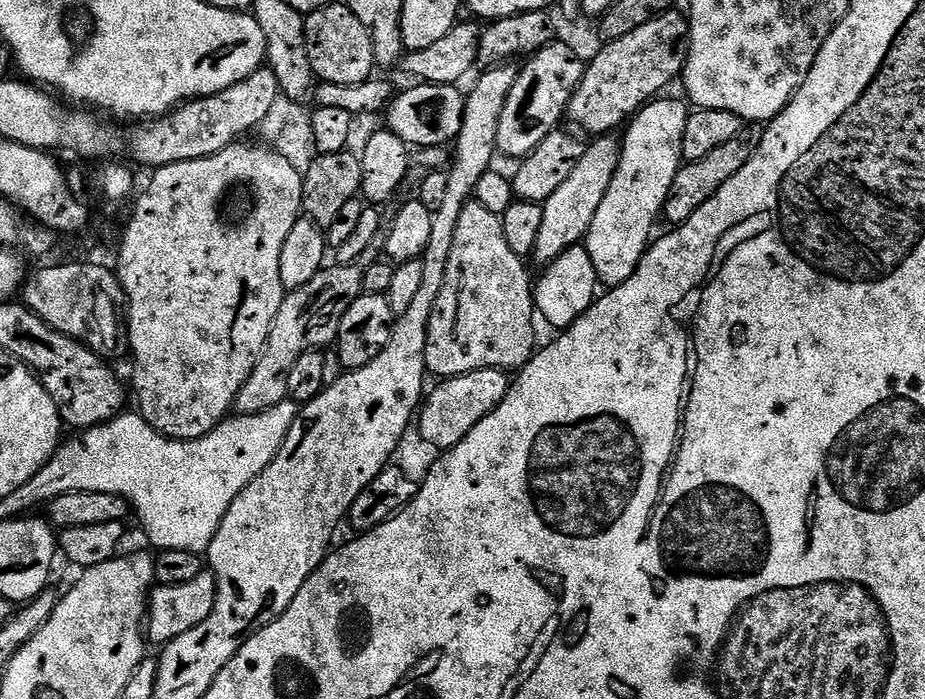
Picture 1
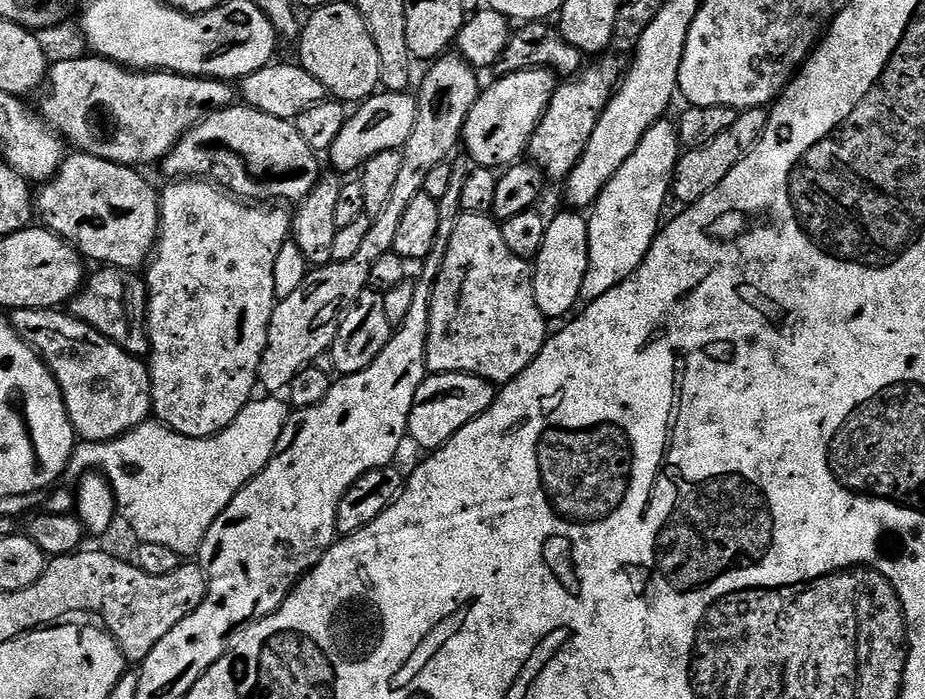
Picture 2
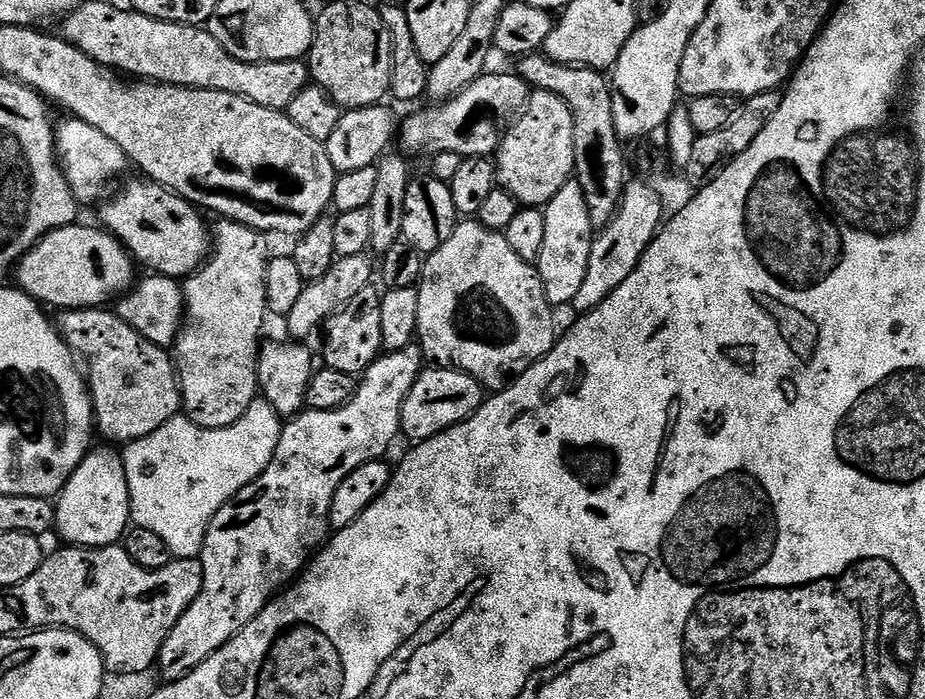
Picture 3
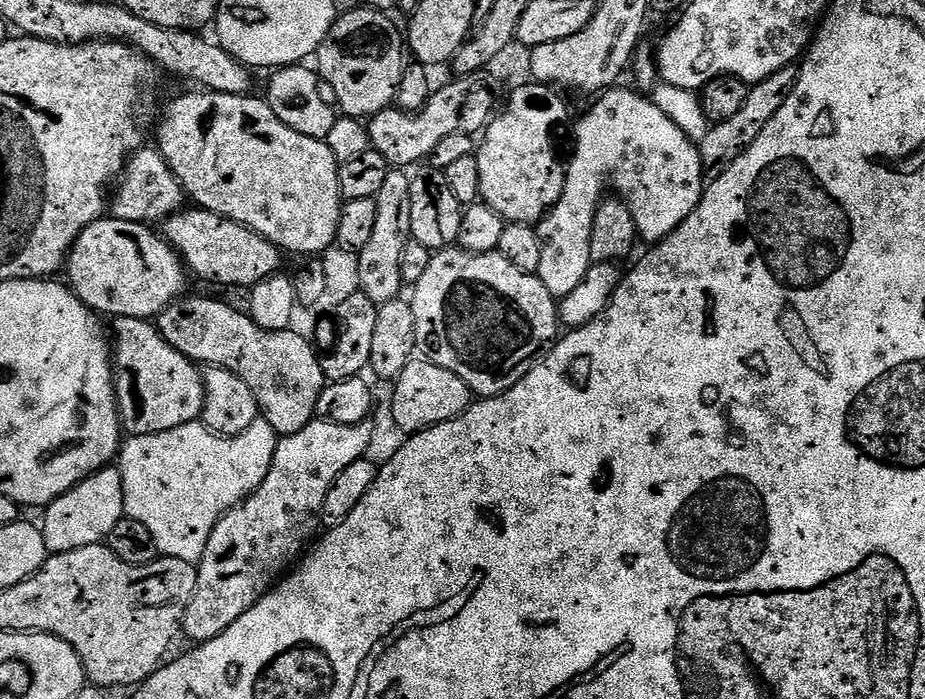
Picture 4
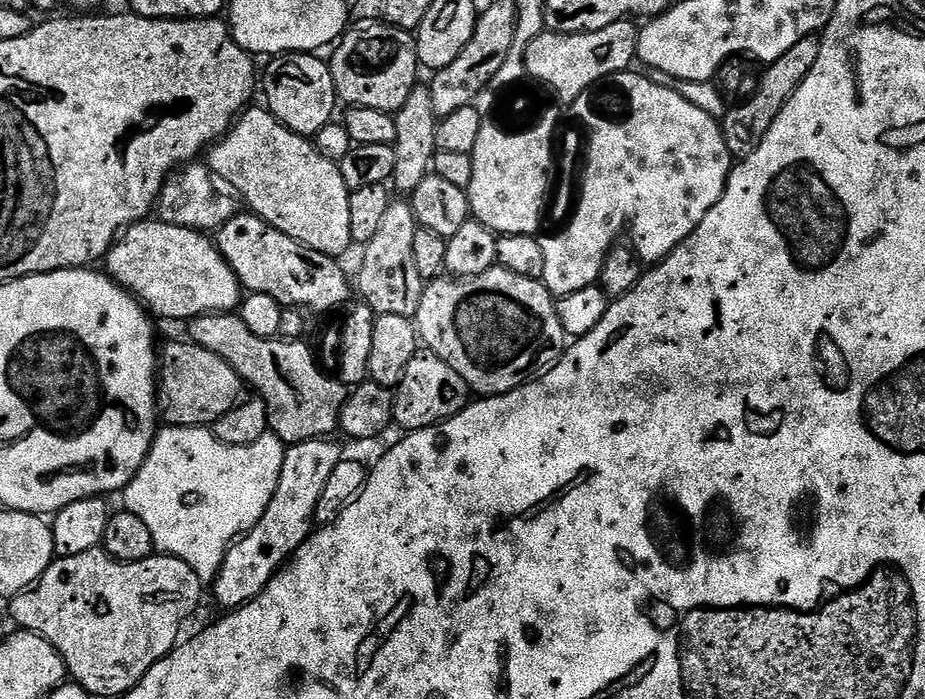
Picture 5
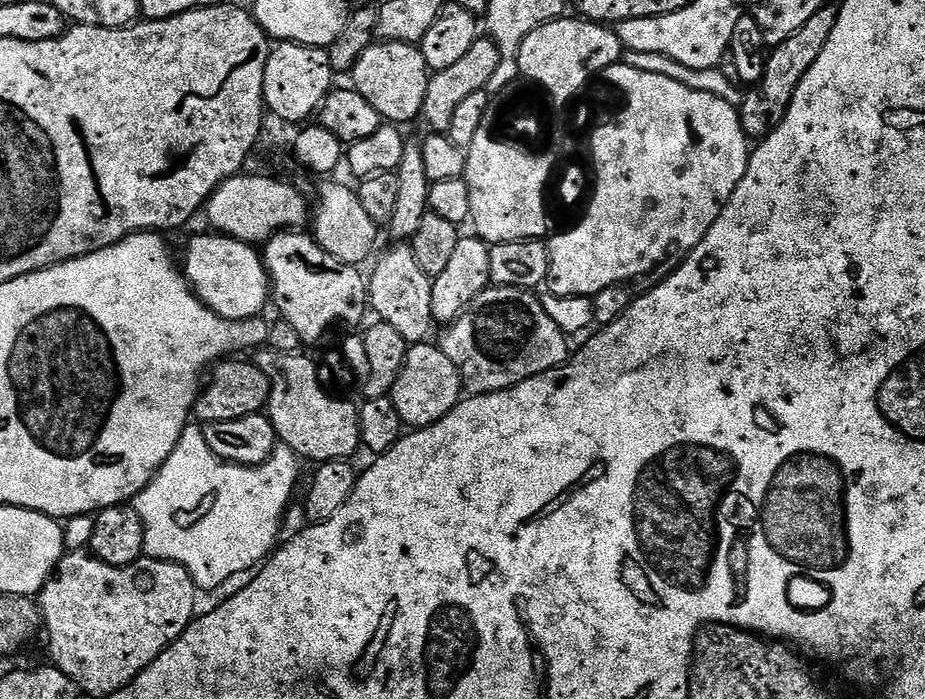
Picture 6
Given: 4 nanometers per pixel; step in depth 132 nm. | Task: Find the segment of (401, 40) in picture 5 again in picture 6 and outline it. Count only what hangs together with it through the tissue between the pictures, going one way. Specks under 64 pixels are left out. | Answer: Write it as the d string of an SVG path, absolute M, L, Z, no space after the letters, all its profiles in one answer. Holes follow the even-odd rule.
M380 40L371 44L362 53L362 58L358 58L350 73L350 84L385 121L405 126L420 116L422 102L426 102L429 75L426 58L417 45L404 44L400 40Z

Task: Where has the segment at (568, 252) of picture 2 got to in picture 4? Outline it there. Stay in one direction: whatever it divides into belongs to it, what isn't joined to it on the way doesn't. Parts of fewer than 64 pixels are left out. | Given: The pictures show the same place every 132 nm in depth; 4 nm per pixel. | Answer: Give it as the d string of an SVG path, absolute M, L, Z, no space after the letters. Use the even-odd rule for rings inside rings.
M613 86L599 97L600 100L576 124L576 153L572 156L568 168L563 173L564 189L558 202L539 221L538 231L542 242L542 266L538 273L542 286L550 290L553 298L570 294L593 263L590 258L590 230L594 226L594 214L601 200L609 191L608 184L613 184L615 195L630 206L630 214L636 219L636 231L645 245L659 244L670 233L678 230L698 206L704 196L706 173L700 157L700 149L674 122L658 110L658 106L647 95L631 87Z

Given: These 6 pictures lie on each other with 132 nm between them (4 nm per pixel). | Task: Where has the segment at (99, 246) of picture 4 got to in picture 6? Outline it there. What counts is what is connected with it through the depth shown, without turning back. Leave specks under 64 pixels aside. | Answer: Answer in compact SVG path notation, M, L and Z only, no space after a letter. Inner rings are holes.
M196 236L184 252L182 271L192 291L214 314L223 320L254 320L270 304L270 281L264 257L253 245L233 236Z

